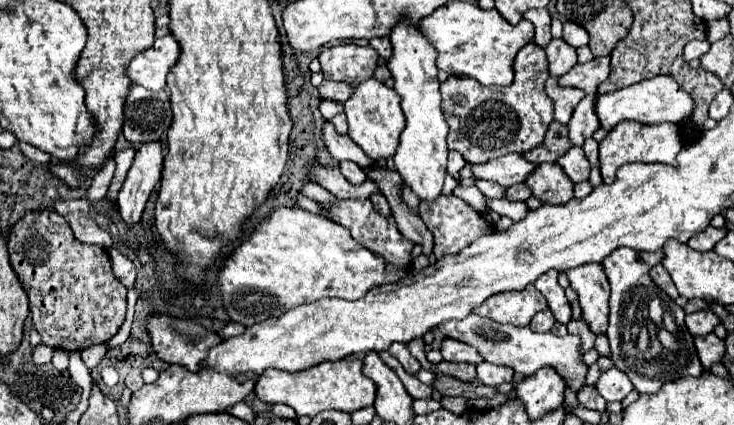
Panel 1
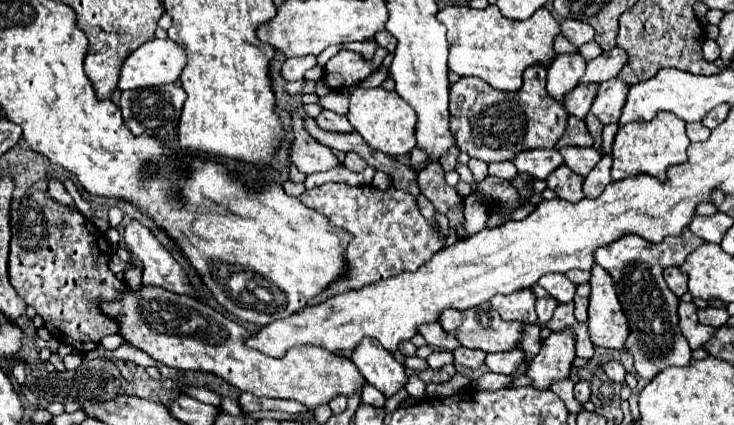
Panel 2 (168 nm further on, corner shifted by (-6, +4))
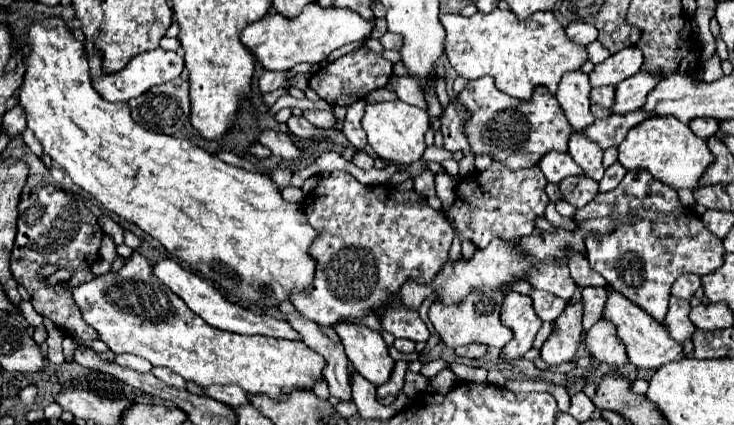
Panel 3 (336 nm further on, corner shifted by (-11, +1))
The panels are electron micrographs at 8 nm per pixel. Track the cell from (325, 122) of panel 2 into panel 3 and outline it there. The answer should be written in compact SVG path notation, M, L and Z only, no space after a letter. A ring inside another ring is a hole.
M302 111L304 119L308 119L314 127L322 127L322 129L330 129L336 125L336 119L332 115L332 111Z

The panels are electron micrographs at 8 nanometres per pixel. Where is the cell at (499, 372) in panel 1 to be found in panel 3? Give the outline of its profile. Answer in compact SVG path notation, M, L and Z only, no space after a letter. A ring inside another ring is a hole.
M508 293L504 297L504 303L502 303L500 321L506 327L512 327L512 333L514 333L512 341L502 349L502 353L510 359L524 357L524 353L532 347L534 335L542 327L542 321L536 315L528 295Z

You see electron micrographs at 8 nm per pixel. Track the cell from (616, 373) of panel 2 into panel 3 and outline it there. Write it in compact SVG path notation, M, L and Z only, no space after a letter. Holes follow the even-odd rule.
M598 319L582 337L582 343L590 357L608 363L612 371L620 371L628 363L624 343L620 341L616 327L608 319Z

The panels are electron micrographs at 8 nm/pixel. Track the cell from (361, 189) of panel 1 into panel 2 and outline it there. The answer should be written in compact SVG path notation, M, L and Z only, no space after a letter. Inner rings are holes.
M299 114L293 116L293 130L295 130L295 144L291 148L291 160L299 172L315 174L315 172L323 172L323 170L335 170L341 166L337 156L331 152L331 148L317 142L305 130L303 116L299 116Z

